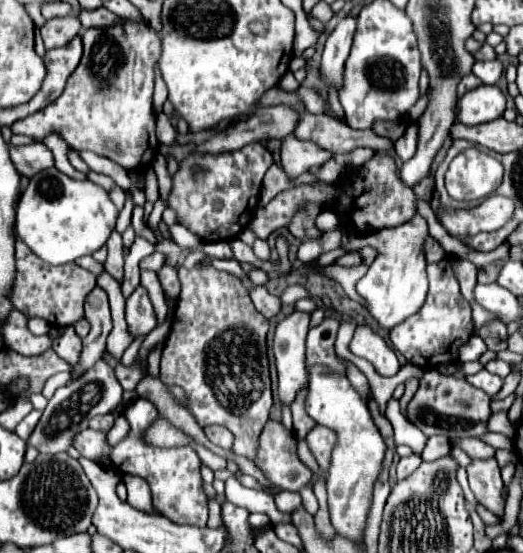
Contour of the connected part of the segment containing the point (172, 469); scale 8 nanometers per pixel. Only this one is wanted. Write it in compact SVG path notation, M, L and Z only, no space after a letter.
M143 397L135 399L125 409L125 417L131 425L129 435L113 447L103 443L101 451L95 451L95 429L81 431L75 437L75 443L81 443L81 455L87 457L87 459L93 459L93 461L99 461L101 457L107 457L107 459L111 459L111 463L117 467L119 473L135 475L135 477L145 479L149 483L155 509L159 509L161 515L169 517L171 521L205 527L207 525L207 497L201 489L201 475L199 475L201 461L199 461L197 453L190 446L159 448L149 446L143 441L143 431L157 419L157 409L147 399L143 399Z

